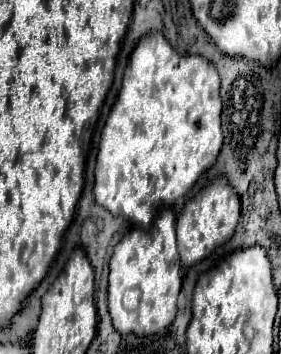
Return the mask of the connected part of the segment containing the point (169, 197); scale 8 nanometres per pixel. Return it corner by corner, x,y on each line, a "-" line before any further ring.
160,31
146,35
130,55
120,93
100,137
94,169
96,203
112,215
126,217
140,229
150,227
154,207
174,205
174,201
184,197
196,179
216,161
224,139
220,113
220,75
214,63
198,55
178,55

